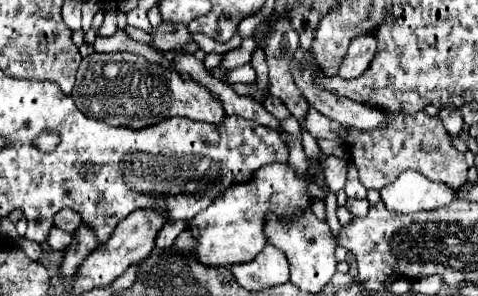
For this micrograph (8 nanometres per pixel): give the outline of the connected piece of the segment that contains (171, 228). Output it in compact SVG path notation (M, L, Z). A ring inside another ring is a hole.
M184 221L166 223L166 225L158 231L158 235L156 235L156 247L158 247L158 249L170 249L172 243L174 243L174 239L176 239L176 235L178 235L182 229L186 229L186 223L184 223Z

